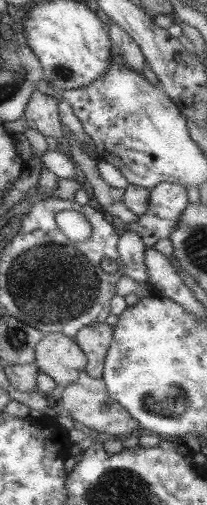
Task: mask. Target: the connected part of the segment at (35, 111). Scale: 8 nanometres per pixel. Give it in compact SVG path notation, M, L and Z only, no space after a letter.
M33 92L22 118L27 120L31 129L39 131L45 137L59 137L63 132L62 121L58 114L58 102L57 98Z

